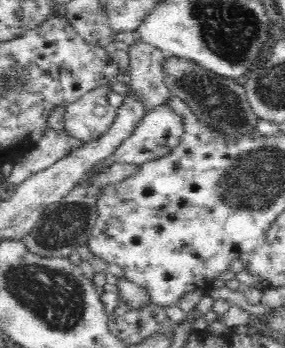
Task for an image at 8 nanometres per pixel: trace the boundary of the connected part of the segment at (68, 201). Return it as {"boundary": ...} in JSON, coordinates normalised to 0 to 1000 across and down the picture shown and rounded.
{"boundary":[[[309,526],[270,534],[270,540],[253,540],[214,575],[168,586],[137,618],[123,649],[77,684],[88,713],[123,736],[239,744],[270,713],[298,707],[319,661],[340,641],[347,615],[340,580],[347,580],[347,569],[361,569],[361,546],[372,532]]]}

